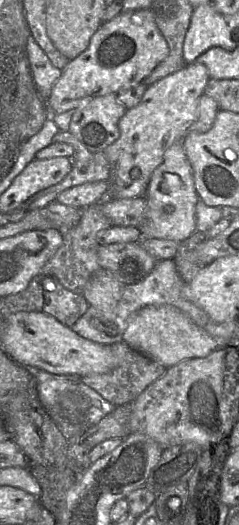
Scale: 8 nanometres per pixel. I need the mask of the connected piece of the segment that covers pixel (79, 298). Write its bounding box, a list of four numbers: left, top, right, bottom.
[42,277,89,327]

